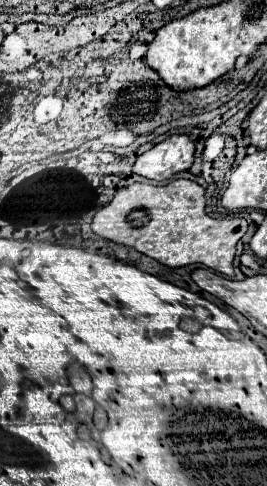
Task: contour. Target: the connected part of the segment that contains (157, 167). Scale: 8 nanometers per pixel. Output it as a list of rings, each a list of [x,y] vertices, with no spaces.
[[[186,134],[168,136],[152,150],[138,156],[134,174],[158,182],[170,180],[174,174],[184,172],[194,164],[194,150],[194,142]]]

